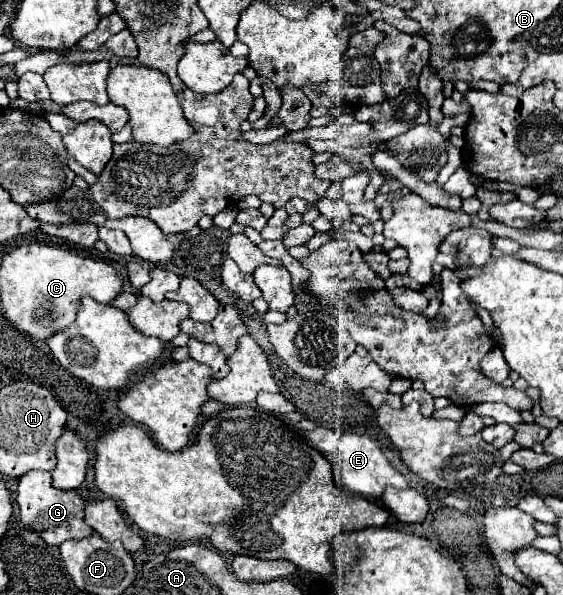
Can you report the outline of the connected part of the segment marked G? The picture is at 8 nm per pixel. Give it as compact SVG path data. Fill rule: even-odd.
M29 471L19 479L17 485L17 503L19 503L19 515L21 523L35 531L47 545L61 545L67 539L85 539L93 535L93 529L83 521L83 509L85 501L75 491L61 491L51 485L51 473L47 471Z

